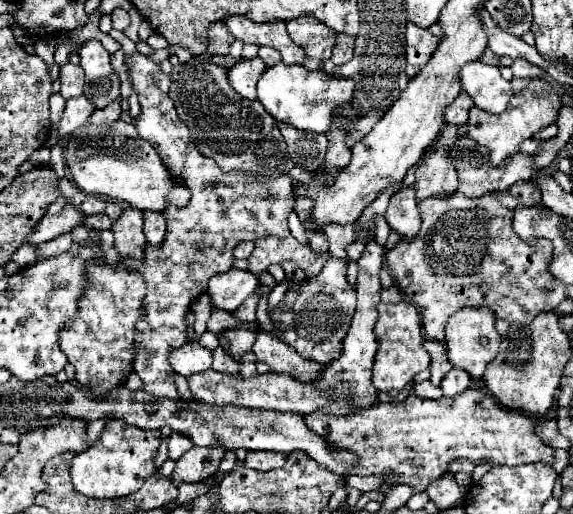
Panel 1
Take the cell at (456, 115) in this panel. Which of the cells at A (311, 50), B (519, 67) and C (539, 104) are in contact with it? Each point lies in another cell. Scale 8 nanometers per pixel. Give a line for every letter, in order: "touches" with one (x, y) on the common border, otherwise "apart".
A: apart
B: apart
C: touches (468, 113)

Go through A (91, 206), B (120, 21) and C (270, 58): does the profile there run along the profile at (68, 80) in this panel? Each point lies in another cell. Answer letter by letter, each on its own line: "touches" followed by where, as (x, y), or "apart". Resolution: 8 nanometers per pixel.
A: apart
B: apart
C: apart

